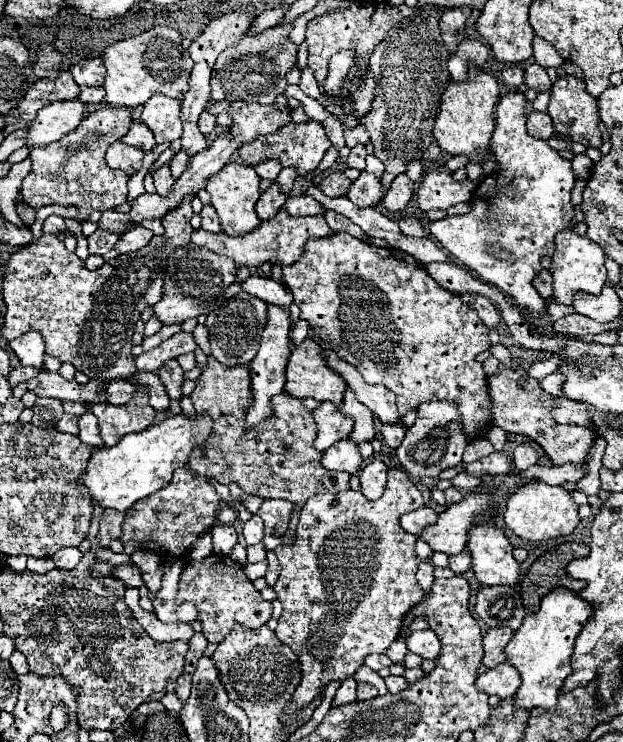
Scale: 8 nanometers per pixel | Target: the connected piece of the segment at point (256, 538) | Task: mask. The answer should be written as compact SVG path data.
M252 515L244 523L244 539L246 539L246 545L260 543L262 541L262 529L264 529L264 521L258 515Z

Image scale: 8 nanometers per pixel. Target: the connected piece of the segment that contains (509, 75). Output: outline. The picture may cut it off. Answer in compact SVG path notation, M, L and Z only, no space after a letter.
M510 65L502 71L502 79L508 87L520 87L524 83L524 69L518 65Z

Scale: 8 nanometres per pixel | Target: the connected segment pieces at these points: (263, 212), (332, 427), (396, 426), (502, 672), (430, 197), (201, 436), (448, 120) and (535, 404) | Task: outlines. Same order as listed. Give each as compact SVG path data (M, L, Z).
M274 181L258 199L256 203L256 211L258 211L258 217L264 221L268 217L272 217L274 213L278 213L278 209L282 209L284 201L286 201L286 193L280 191L280 185Z
M322 401L320 407L312 411L312 417L318 427L318 435L314 441L314 447L318 447L318 451L324 451L324 447L346 439L354 425L354 421L340 409L336 409L330 401Z
M382 423L380 425L380 437L386 445L390 445L392 449L396 449L402 439L404 439L404 427L400 427L400 423Z
M502 663L496 669L488 669L476 679L476 689L488 695L498 695L500 699L510 699L514 691L518 691L518 687L520 675L514 667L510 667L510 663Z
M436 165L426 171L416 197L422 211L448 209L452 205L470 201L474 189L476 185L472 185L472 181L456 183L452 181L452 173L444 165Z
M186 413L170 415L162 423L140 433L124 435L114 447L96 449L88 461L86 473L82 475L82 483L90 489L92 501L102 507L126 511L136 501L166 487L174 471L188 463L194 447L202 447L210 439L210 433L212 419L208 413L196 413L194 417L188 417Z
M474 65L468 67L466 81L462 81L462 83L450 81L446 91L442 93L436 127L432 131L440 149L446 151L448 155L466 155L470 159L470 163L482 163L484 159L488 159L490 137L496 127L496 121L494 121L496 103L498 103L496 79Z
M504 369L498 375L488 377L488 389L494 399L494 425L502 427L508 433L522 433L542 445L546 455L552 459L554 465L584 465L588 449L596 439L594 431L578 425L560 425L552 419L550 409L554 397L540 389L538 379L528 377L520 369Z

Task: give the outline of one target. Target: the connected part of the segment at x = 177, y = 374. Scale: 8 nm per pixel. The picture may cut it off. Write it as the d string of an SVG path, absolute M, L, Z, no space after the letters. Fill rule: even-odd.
M170 359L168 363L162 365L162 369L158 371L158 377L162 379L164 387L166 387L166 393L170 399L180 399L180 387L182 387L182 381L184 381L184 371L178 367L178 361L176 359Z

